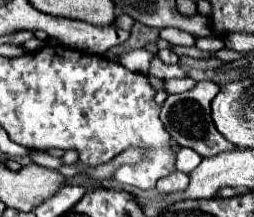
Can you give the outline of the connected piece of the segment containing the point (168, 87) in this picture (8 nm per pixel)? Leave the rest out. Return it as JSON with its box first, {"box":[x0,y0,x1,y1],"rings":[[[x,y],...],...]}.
{"box":[164,77,196,94],"rings":[[[189,77],[182,79],[169,79],[165,81],[164,89],[168,94],[179,94],[190,90],[195,84],[196,81]]]}

